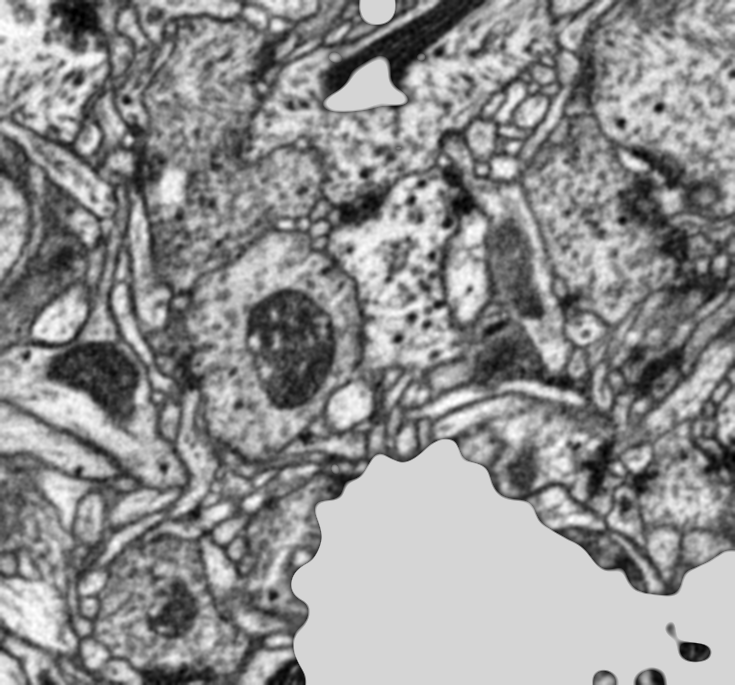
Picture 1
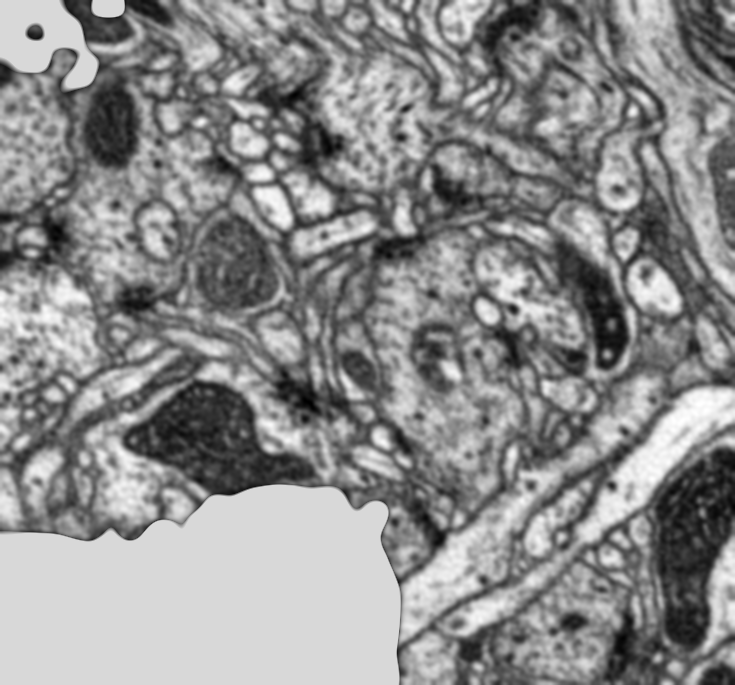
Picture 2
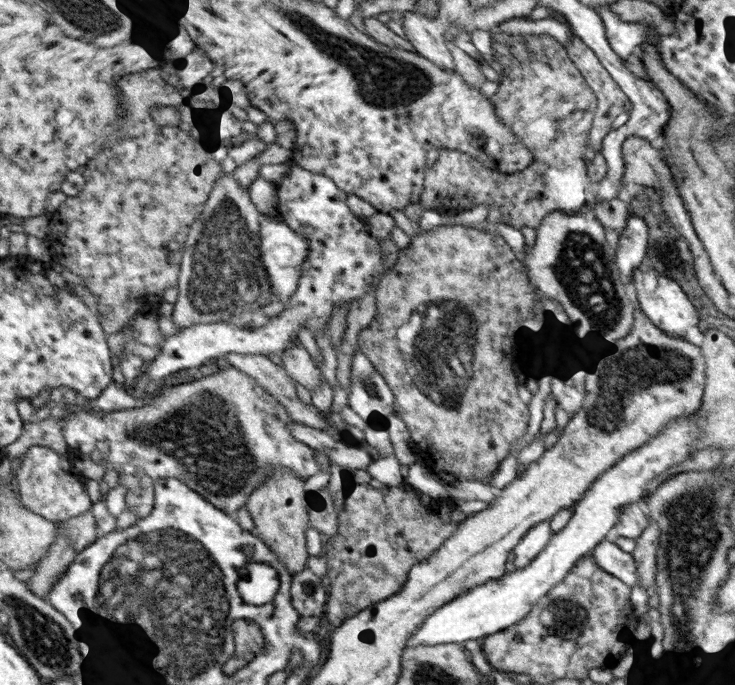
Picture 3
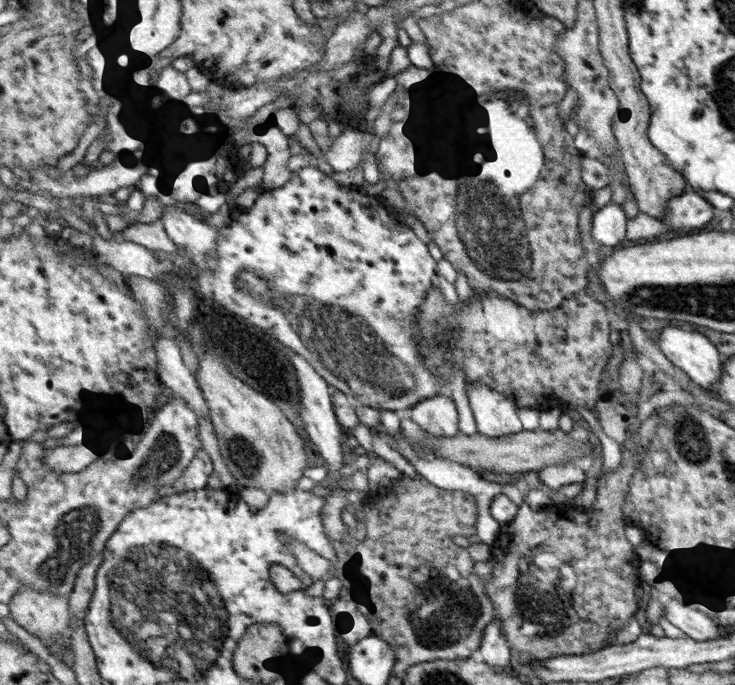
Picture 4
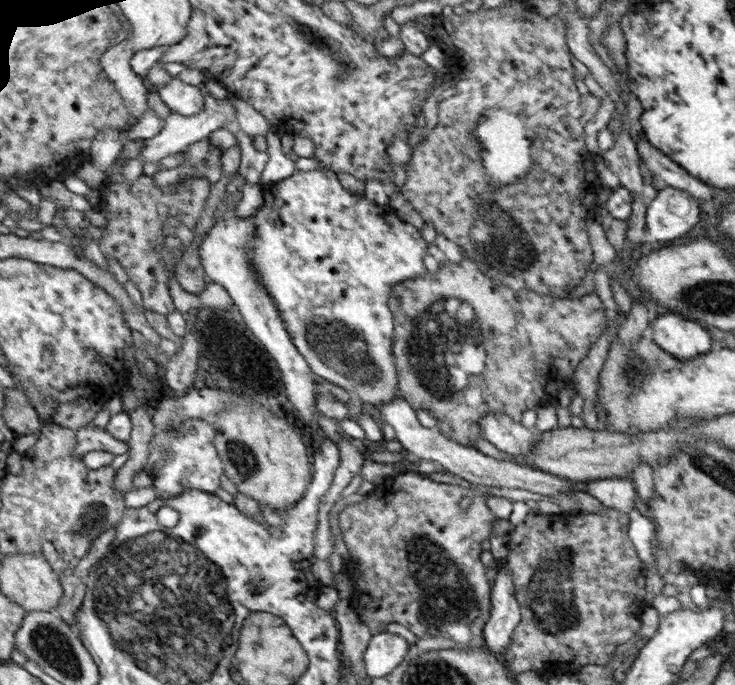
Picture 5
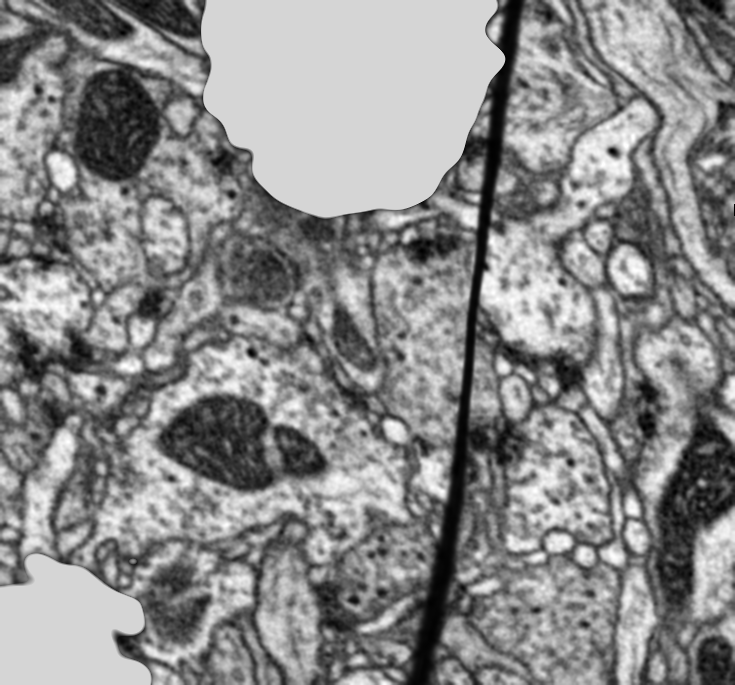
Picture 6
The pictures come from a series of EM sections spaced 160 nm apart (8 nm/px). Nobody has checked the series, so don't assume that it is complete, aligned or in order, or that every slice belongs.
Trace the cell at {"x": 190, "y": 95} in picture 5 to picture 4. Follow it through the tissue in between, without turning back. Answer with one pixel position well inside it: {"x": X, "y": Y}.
{"x": 173, "y": 85}

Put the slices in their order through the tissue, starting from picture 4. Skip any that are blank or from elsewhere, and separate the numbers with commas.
4, 5, 1, 3, 2, 6

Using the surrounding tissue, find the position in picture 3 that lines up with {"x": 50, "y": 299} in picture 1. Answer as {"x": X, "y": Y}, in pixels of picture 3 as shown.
{"x": 684, "y": 299}

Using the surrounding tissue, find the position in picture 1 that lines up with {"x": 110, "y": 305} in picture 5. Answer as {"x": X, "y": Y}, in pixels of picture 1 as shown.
{"x": 624, "y": 305}

